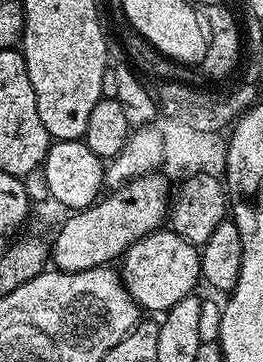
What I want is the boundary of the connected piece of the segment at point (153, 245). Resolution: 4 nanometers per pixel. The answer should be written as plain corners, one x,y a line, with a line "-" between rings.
171,228
155,229
150,235
135,241
118,265
120,280
123,281
126,291
141,310
157,315
167,313
179,300
193,296
192,289
201,284
200,276
200,249
182,239

